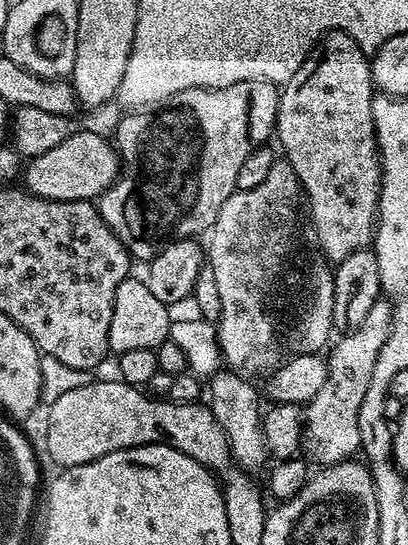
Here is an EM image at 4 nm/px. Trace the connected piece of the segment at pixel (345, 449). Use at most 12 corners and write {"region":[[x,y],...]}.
{"region":[[389,299],[329,349],[304,405],[311,465],[359,451],[360,402],[390,333]]}

